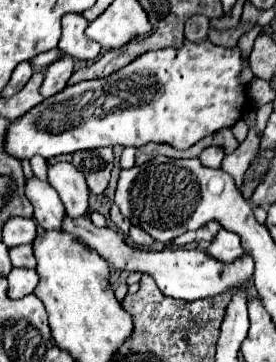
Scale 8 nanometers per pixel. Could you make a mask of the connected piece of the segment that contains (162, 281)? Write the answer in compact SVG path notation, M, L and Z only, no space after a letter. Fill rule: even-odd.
M87 215L79 219L65 217L63 221L63 231L75 235L81 243L87 247L95 249L107 263L111 263L115 269L125 269L125 271L139 271L139 273L149 273L153 275L157 287L161 293L173 299L183 299L183 301L197 301L197 299L207 299L221 295L225 291L237 291L237 287L249 287L251 277L253 277L253 259L249 255L237 259L235 263L221 263L207 253L199 249L163 249L163 251L145 251L145 249L135 249L123 241L123 237L113 231L113 229L99 229L87 219Z

